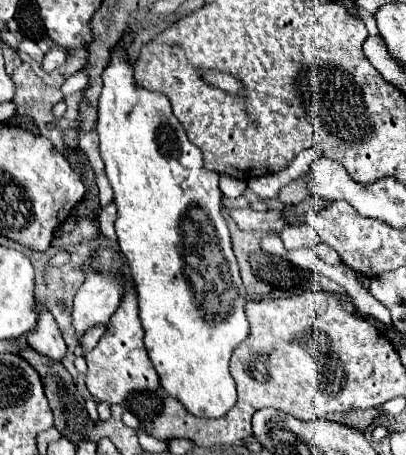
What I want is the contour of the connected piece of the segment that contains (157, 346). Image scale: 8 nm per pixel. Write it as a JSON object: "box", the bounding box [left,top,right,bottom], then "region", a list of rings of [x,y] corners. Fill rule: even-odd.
{"box":[97,48,249,418],"region":[[[113,48],[111,60],[109,60],[107,68],[103,70],[103,90],[101,90],[99,108],[97,108],[97,132],[99,132],[101,158],[105,162],[105,174],[107,174],[107,180],[111,184],[113,192],[115,192],[115,204],[117,204],[115,234],[117,234],[117,244],[119,244],[119,250],[123,252],[123,256],[129,262],[129,272],[131,272],[131,278],[133,278],[135,290],[137,290],[139,318],[141,318],[141,324],[143,324],[143,330],[145,330],[145,348],[147,348],[147,354],[149,354],[149,358],[151,358],[151,362],[153,362],[153,366],[159,376],[160,385],[166,394],[173,396],[175,400],[179,400],[189,414],[199,416],[199,418],[221,418],[221,416],[225,416],[227,410],[231,410],[235,406],[235,400],[237,400],[235,380],[229,374],[229,358],[231,358],[235,346],[241,340],[247,338],[249,322],[245,318],[245,302],[247,302],[245,300],[245,286],[241,282],[239,266],[237,266],[235,254],[231,250],[231,238],[229,238],[227,222],[221,216],[219,174],[217,172],[209,172],[203,166],[201,150],[187,140],[183,126],[179,124],[179,120],[171,112],[167,96],[157,94],[157,92],[149,92],[149,90],[141,88],[135,82],[133,68],[131,68],[129,60],[125,58],[125,52],[119,50],[119,48]]]}

